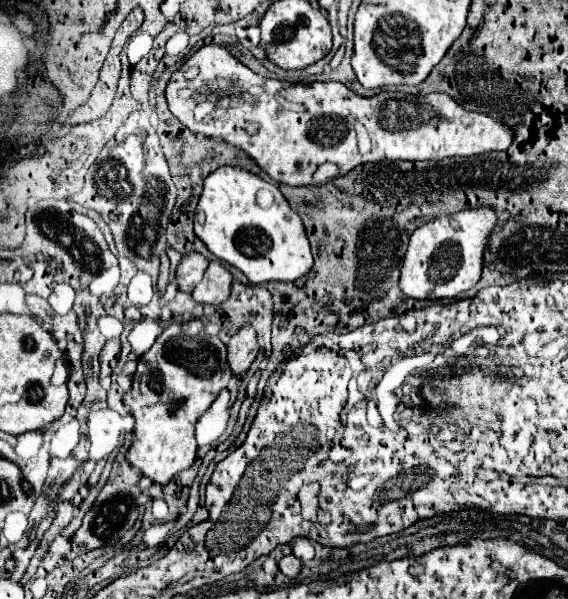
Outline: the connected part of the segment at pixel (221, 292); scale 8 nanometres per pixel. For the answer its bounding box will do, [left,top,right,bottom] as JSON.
[192,262,232,304]

